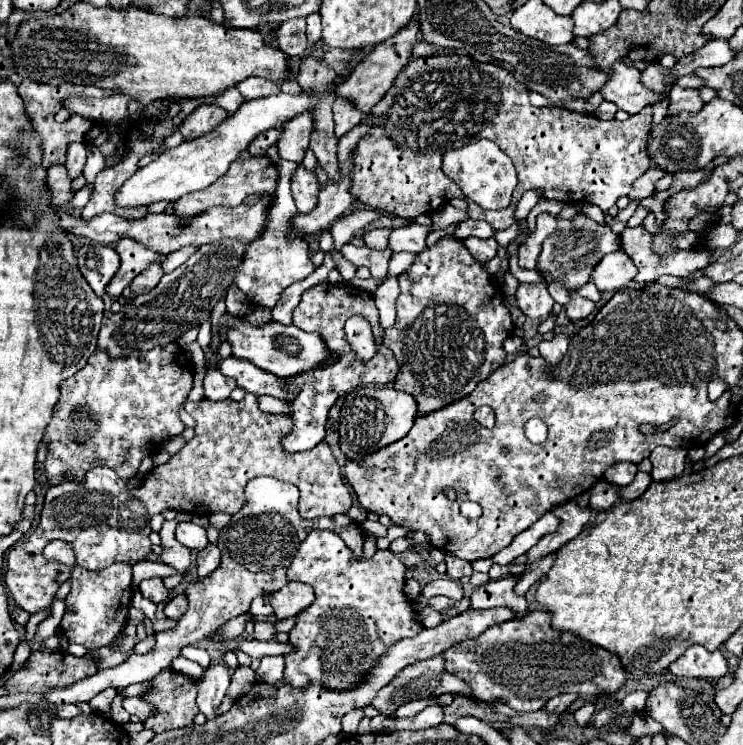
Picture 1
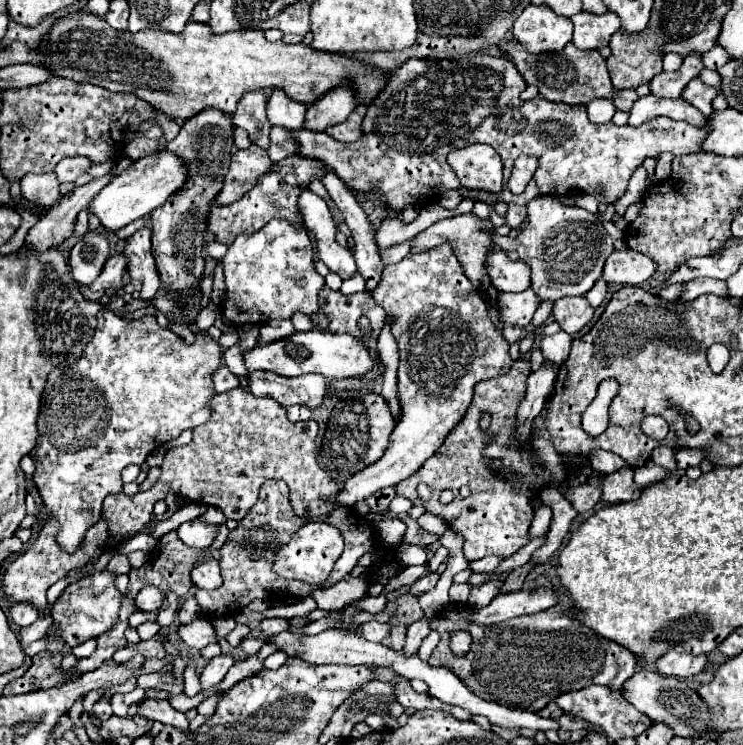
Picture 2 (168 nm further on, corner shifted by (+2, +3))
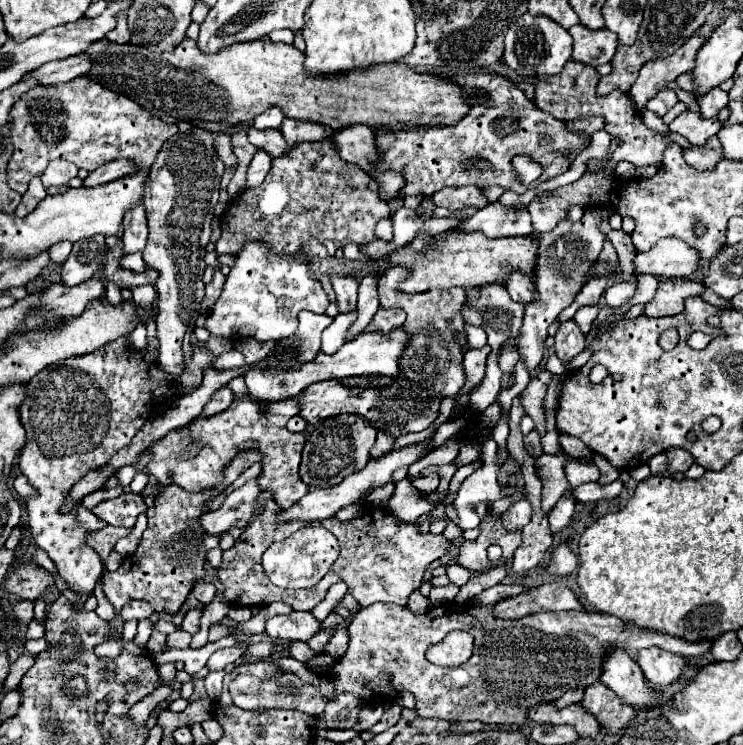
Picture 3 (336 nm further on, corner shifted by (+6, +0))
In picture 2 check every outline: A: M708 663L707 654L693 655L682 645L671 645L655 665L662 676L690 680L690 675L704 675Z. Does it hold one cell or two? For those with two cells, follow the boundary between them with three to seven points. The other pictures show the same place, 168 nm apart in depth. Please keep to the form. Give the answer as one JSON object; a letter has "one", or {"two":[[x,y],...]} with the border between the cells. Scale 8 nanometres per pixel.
{"A":"one"}

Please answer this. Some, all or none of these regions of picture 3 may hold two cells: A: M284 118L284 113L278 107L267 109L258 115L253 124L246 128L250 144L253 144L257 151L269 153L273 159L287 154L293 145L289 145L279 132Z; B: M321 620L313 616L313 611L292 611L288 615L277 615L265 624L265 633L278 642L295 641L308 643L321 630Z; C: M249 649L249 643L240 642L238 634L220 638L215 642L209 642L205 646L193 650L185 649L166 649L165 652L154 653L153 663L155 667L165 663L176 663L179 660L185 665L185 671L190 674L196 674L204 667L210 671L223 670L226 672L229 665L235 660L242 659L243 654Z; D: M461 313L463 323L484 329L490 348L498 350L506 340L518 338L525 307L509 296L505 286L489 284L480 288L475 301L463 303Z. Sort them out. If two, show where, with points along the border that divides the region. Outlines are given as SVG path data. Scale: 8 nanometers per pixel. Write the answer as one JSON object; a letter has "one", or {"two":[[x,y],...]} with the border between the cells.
{"A":{"two":[[251,125],[258,129],[278,129]]},"B":"one","C":{"two":[[238,640],[231,646],[218,649],[207,660],[207,665]]},"D":"one"}

